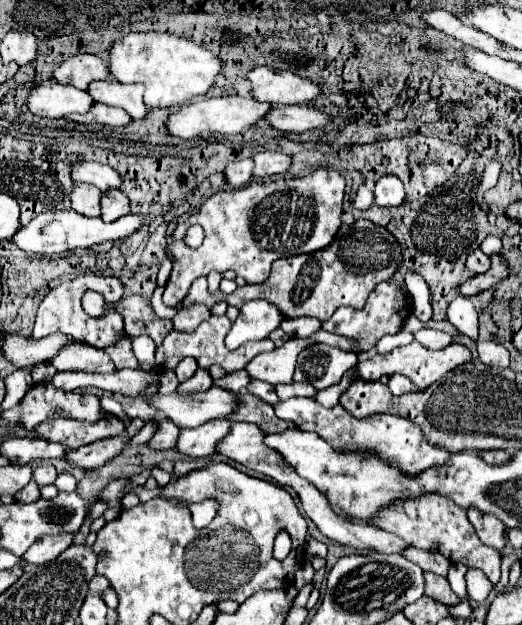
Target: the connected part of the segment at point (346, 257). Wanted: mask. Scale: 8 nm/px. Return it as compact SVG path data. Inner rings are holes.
M357 220L351 228L343 228L331 246L313 254L283 258L281 264L277 264L277 274L273 274L271 280L261 286L247 284L243 288L237 288L233 294L223 294L221 290L209 292L207 278L201 276L191 284L183 304L191 306L195 302L201 302L205 306L213 306L215 302L225 300L231 306L241 308L243 302L247 300L265 298L271 300L279 308L279 312L287 318L311 316L325 322L333 316L333 312L339 306L363 308L375 284L381 280L391 280L399 264L401 248L395 242L395 238L385 228L369 224L369 220Z

